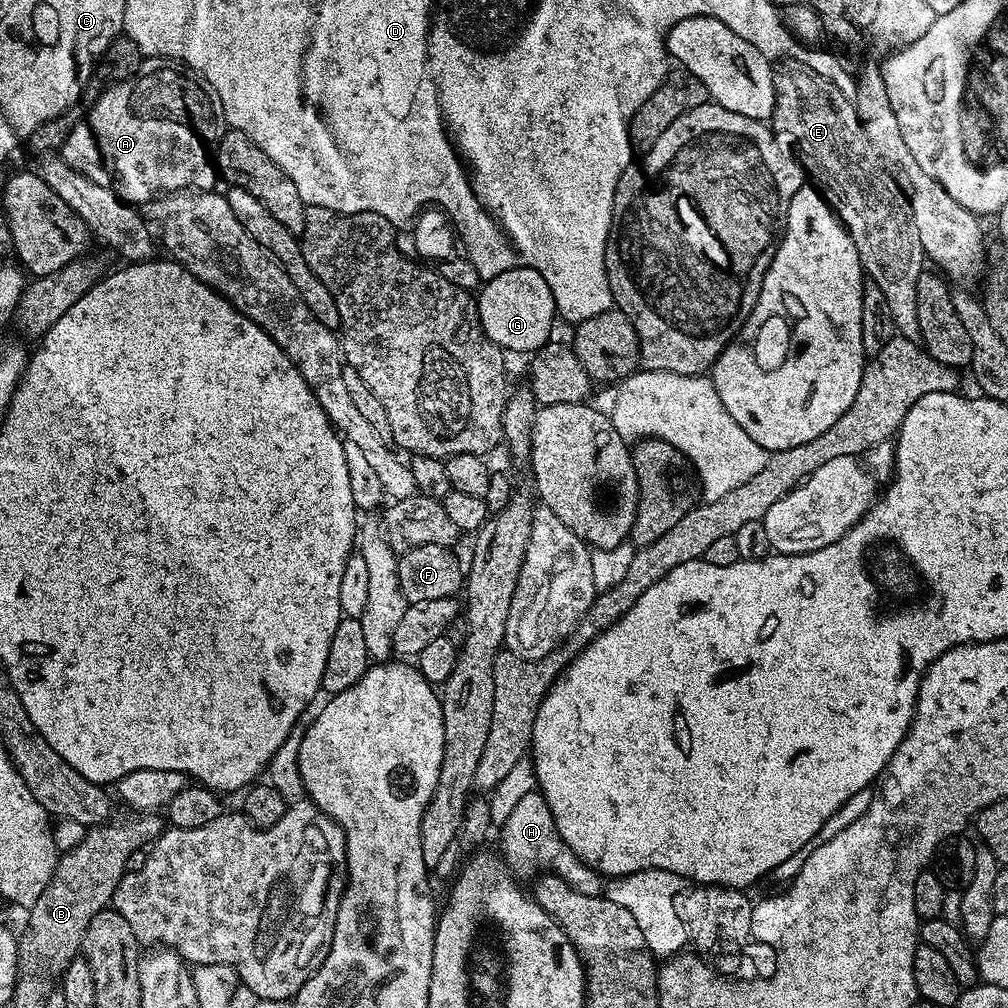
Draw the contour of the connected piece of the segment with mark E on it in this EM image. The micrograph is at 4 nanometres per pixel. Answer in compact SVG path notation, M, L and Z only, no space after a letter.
M784 62L775 69L772 88L776 91L776 101L772 107L770 127L776 135L781 148L794 154L804 175L818 189L821 196L839 216L847 228L854 246L858 250L860 265L863 266L867 279L882 290L886 303L890 305L890 315L894 318L897 333L907 340L920 340L918 326L918 278L925 271L925 254L922 242L918 238L918 226L914 226L914 218L910 214L910 206L898 190L894 178L878 162L878 154L870 147L866 134L862 134L862 122L858 122L858 114L853 101L847 100L826 78L814 74L803 64Z

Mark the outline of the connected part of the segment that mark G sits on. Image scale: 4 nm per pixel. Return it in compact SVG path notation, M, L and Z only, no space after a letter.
M515 265L508 271L491 275L487 280L476 296L479 320L487 337L510 354L531 354L549 343L558 313L544 273L531 265Z

